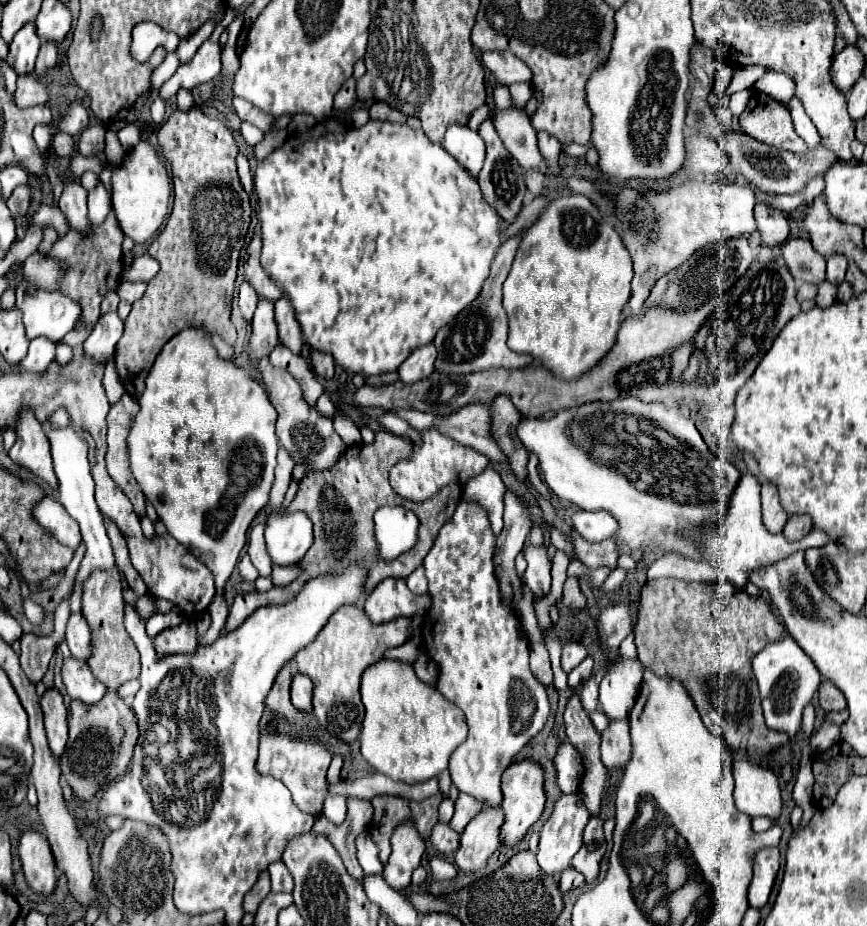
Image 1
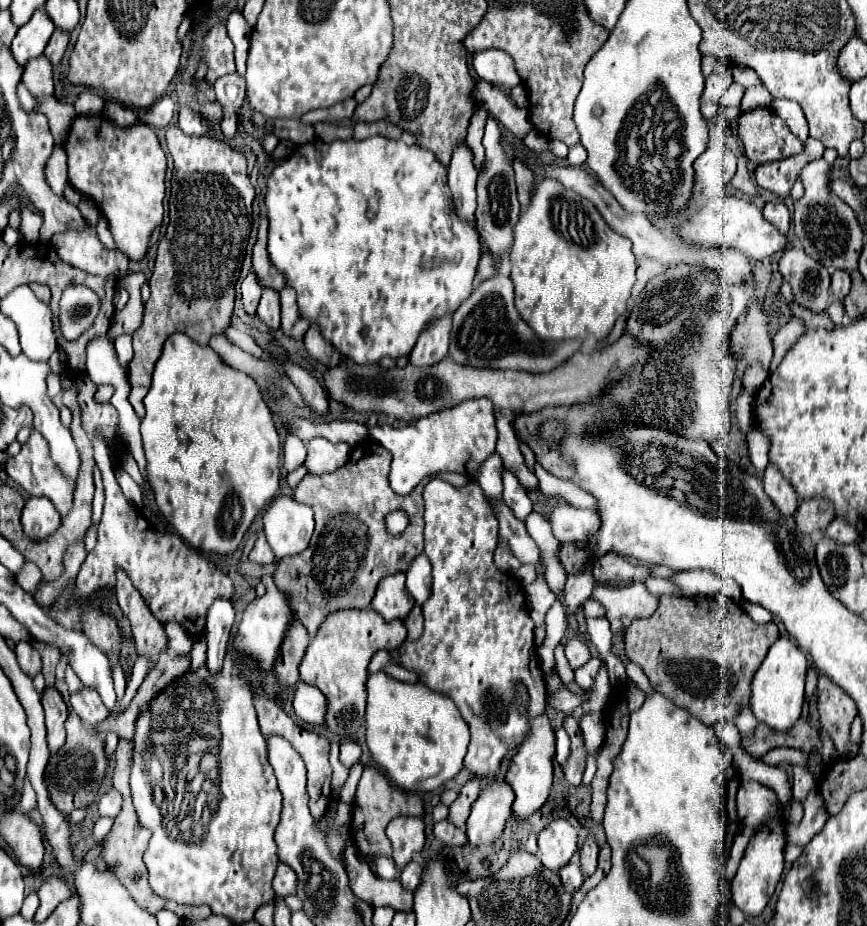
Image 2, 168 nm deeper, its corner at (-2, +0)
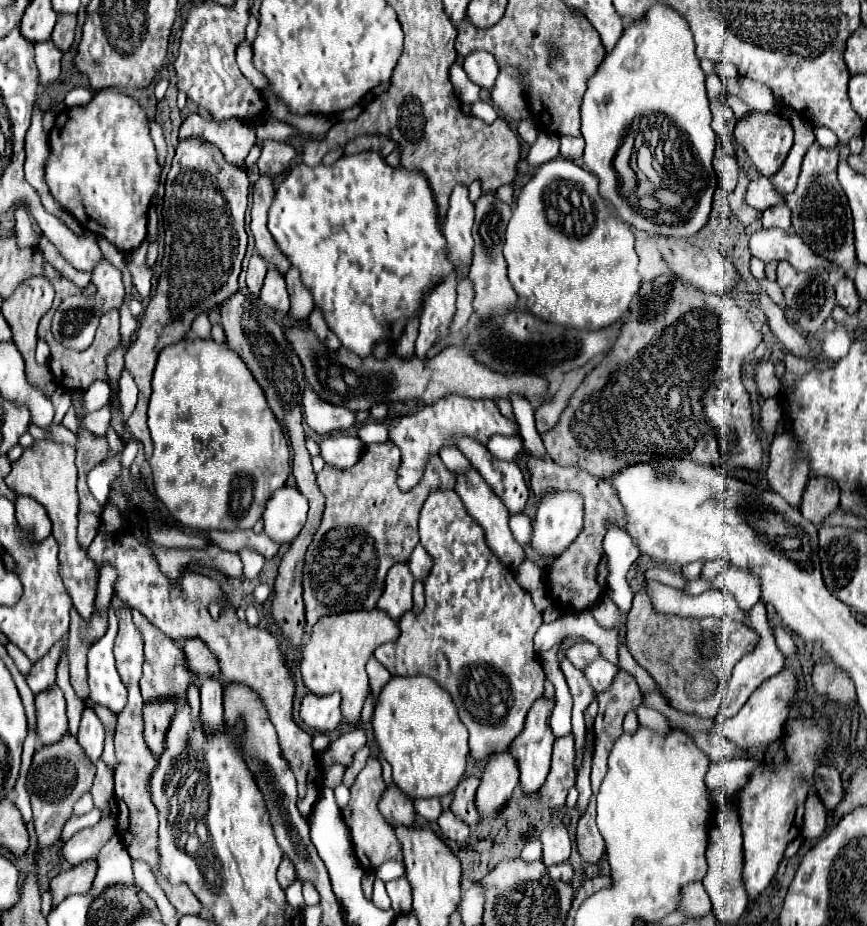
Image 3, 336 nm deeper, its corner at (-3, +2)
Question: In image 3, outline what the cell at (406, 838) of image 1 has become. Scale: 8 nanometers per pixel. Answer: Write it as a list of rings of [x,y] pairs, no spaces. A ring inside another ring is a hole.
[[[389,786],[385,790],[385,796],[379,802],[379,810],[393,828],[413,826],[415,816],[417,816],[413,808],[413,800],[405,796],[401,790],[397,790],[395,786]]]

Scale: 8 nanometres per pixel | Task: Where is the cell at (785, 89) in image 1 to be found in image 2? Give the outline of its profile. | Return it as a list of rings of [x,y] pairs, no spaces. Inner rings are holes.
[[[734,64],[734,66],[732,66],[732,76],[734,76],[734,82],[736,82],[736,84],[742,84],[742,86],[762,84],[760,78],[756,76],[756,72],[752,72],[752,70],[748,70],[746,66],[740,66],[740,64]]]

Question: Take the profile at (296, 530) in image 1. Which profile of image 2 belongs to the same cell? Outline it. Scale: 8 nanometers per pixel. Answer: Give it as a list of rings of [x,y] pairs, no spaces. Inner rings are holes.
[[[276,496],[262,520],[266,540],[276,560],[300,554],[308,546],[314,530],[312,510],[296,502],[292,496]]]

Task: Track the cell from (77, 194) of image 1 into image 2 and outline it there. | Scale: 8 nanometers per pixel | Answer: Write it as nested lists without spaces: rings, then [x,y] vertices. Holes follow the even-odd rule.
[[[86,226],[82,232],[64,232],[52,238],[58,256],[82,272],[94,276],[124,276],[128,272],[128,258],[120,250],[108,250],[100,242],[96,229]]]

